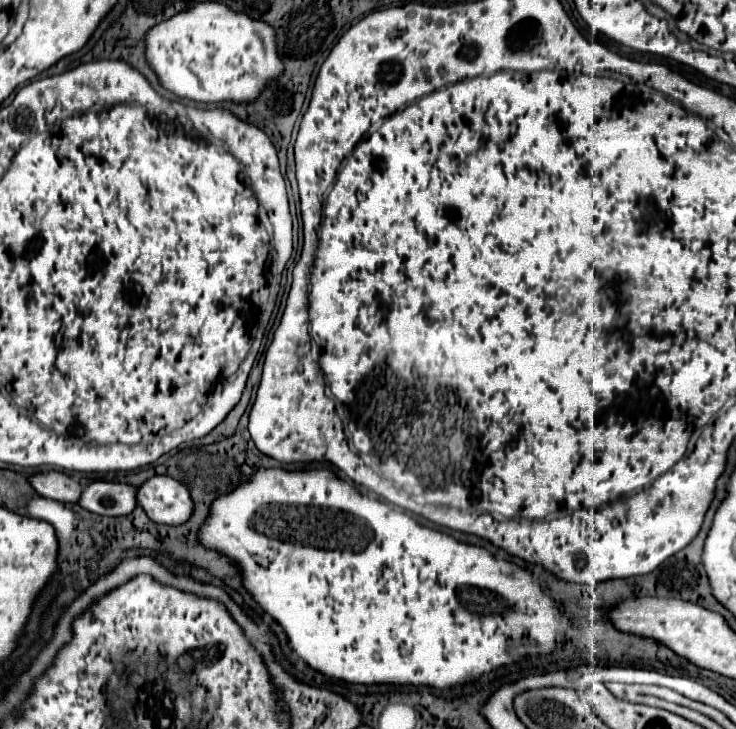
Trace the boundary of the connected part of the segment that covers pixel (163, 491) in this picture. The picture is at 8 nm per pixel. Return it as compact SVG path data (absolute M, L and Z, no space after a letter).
M154 476L144 482L138 488L138 504L150 520L170 526L188 522L194 512L188 488L170 476Z

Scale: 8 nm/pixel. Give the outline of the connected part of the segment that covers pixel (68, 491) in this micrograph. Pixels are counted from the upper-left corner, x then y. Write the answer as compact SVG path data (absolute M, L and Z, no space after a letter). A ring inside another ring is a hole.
M64 472L36 474L32 476L30 484L40 496L56 500L56 502L64 502L64 504L76 504L82 494L82 486Z

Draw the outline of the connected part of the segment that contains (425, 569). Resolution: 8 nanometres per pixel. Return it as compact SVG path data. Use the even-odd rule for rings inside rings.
M326 462L320 468L305 466L299 471L258 470L258 474L254 474L254 478L246 482L246 486L238 486L232 494L214 500L210 508L210 516L200 530L200 542L206 548L214 548L236 560L236 564L240 566L244 586L254 596L254 600L272 618L280 622L280 626L284 628L290 640L292 650L298 654L300 660L310 664L314 670L320 670L332 678L346 682L358 682L358 684L390 682L390 684L424 684L434 688L450 688L454 684L476 680L480 674L516 662L522 656L548 654L558 648L566 630L570 628L570 622L558 610L554 598L534 580L534 576L528 570L518 568L516 564L506 560L496 560L492 554L488 554L482 548L460 544L444 532L426 528L421 521L430 522L430 520L426 520L424 516L420 516L419 524L419 516L412 510L404 510L400 506L390 504L388 500L376 496L372 490L368 490L362 484L352 482L351 485L358 492L348 484L345 480L338 480L337 475Z

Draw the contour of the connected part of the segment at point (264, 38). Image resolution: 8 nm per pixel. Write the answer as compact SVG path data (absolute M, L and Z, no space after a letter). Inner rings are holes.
M218 2L194 4L190 10L176 14L174 18L154 26L146 34L146 60L160 76L164 88L174 92L178 98L190 98L196 102L252 102L264 90L264 86L282 74L282 60L274 46L274 28L264 22L254 22L246 14L234 14L228 6Z

